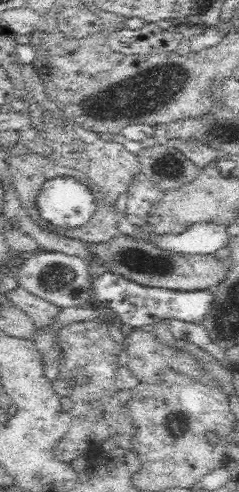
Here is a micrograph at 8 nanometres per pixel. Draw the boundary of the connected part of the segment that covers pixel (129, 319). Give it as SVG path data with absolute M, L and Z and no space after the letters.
M113 270L103 273L95 280L94 284L93 302L111 308L119 316L122 324L133 326L135 329L165 319L169 321L181 320L201 325L201 322L211 310L213 300L214 289L212 288L175 290L145 286L126 278L121 273L113 272Z

